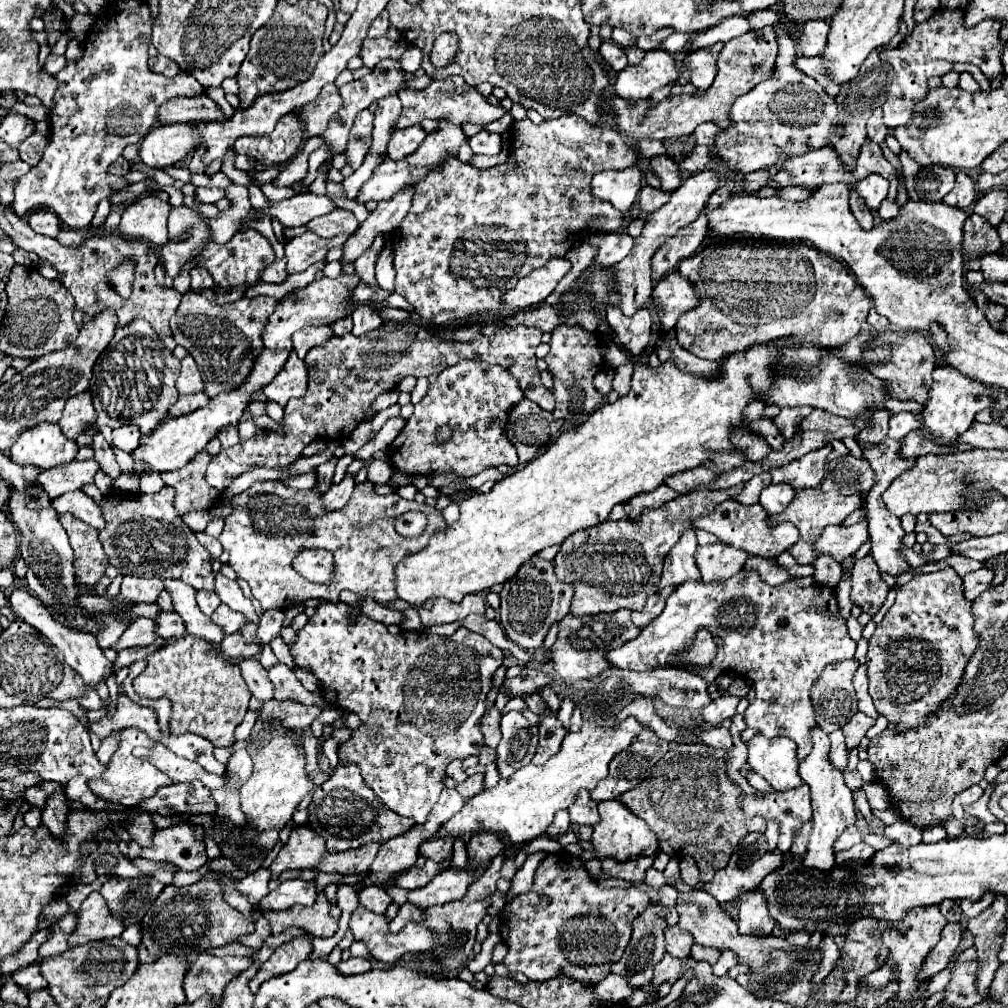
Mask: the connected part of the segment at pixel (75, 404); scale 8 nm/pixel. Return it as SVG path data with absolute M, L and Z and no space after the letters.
M85 390L85 392L65 400L65 410L59 420L59 426L61 426L61 432L69 440L75 440L79 436L79 430L93 424L95 418L97 418L97 412L93 408L91 394Z

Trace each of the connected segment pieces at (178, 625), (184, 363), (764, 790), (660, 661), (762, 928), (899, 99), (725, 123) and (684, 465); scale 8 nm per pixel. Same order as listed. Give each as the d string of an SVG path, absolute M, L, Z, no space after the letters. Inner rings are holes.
M161 612L157 616L157 634L165 640L171 640L171 638L179 638L185 634L185 624L183 624L183 618L177 614L177 612Z
M187 354L181 360L181 374L177 378L177 390L179 394L193 394L193 392L203 390L203 378L191 354Z
M751 774L751 776L747 776L747 780L749 780L749 784L751 784L753 788L757 788L761 794L771 794L771 792L775 792L759 774Z
M735 574L733 578L719 584L685 582L667 598L665 610L653 622L649 622L635 640L629 640L623 646L607 652L607 662L633 672L645 672L663 666L669 654L691 646L691 640L699 628L707 628L713 636L723 638L725 646L717 650L715 662L711 662L709 668L695 666L695 670L703 674L707 682L713 682L721 670L733 670L739 676L743 674L755 688L755 700L745 710L747 728L759 730L767 738L787 736L797 742L797 760L801 762L807 758L807 754L811 754L811 732L817 728L815 708L811 704L811 686L819 680L819 674L825 670L825 666L853 658L857 648L857 642L847 634L845 618L839 614L835 590L821 584L801 588L797 580L787 580L785 584L773 588L767 586L757 574ZM735 600L743 600L743 606L735 606Z
M749 894L739 906L739 932L751 936L769 936L775 928L775 920L767 914L767 906L761 894Z
M939 8L927 22L915 26L911 38L903 40L893 50L881 52L881 58L889 62L895 70L895 80L891 82L891 90L883 104L883 122L887 124L887 128L909 124L913 118L913 106L921 102L929 90L927 80L931 76L943 76L945 72L951 70L951 64L955 62L975 64L989 80L1003 78L1005 74L1003 74L1001 54L1005 50L1005 44L1001 44L999 40L1000 29L999 20L987 20L987 22L979 22L973 28L965 28L963 10Z
M766 26L760 31L759 38L755 38L755 32L747 32L743 36L731 38L725 42L723 50L717 58L717 76L715 82L707 90L697 90L695 94L679 94L665 98L655 108L649 108L649 100L637 102L635 106L627 106L627 102L619 100L617 96L607 98L605 106L607 110L615 112L615 124L617 128L629 138L629 140L641 140L641 138L655 138L663 140L675 134L691 134L699 124L703 122L715 122L721 128L729 128L729 110L733 102L751 92L759 82L771 78L769 72L775 68L775 61L778 56L779 46L776 39L776 30L773 26ZM759 50L759 52L757 52Z
M781 338L771 344L759 344L743 352L727 354L721 360L717 376L683 372L673 362L663 362L661 368L651 368L633 358L635 374L627 396L613 404L603 404L579 428L563 432L549 444L549 450L525 464L525 468L505 476L489 494L471 494L465 498L459 504L461 518L445 532L433 534L425 550L413 554L397 566L395 574L399 598L409 604L423 604L431 596L443 596L459 602L465 594L477 594L495 584L503 584L513 578L517 570L539 550L561 544L567 536L581 528L605 522L615 504L659 488L667 476L711 462L715 452L735 452L737 448L731 442L731 434L735 428L749 430L749 422L743 412L747 404L761 400L761 394L773 388L777 364L783 358L783 350L791 346L791 338Z

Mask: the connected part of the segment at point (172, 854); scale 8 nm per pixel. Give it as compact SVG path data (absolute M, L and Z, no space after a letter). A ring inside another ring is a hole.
M181 822L177 826L157 830L153 846L143 850L143 858L155 862L171 862L181 870L197 870L207 862L205 844L195 838L195 824Z

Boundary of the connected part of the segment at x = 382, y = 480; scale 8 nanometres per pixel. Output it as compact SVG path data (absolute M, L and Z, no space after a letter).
M371 460L369 464L367 464L367 478L373 482L373 484L377 484L377 486L383 486L383 484L387 484L389 482L389 478L391 478L391 466L389 464L385 464L385 462L381 462L381 460Z

